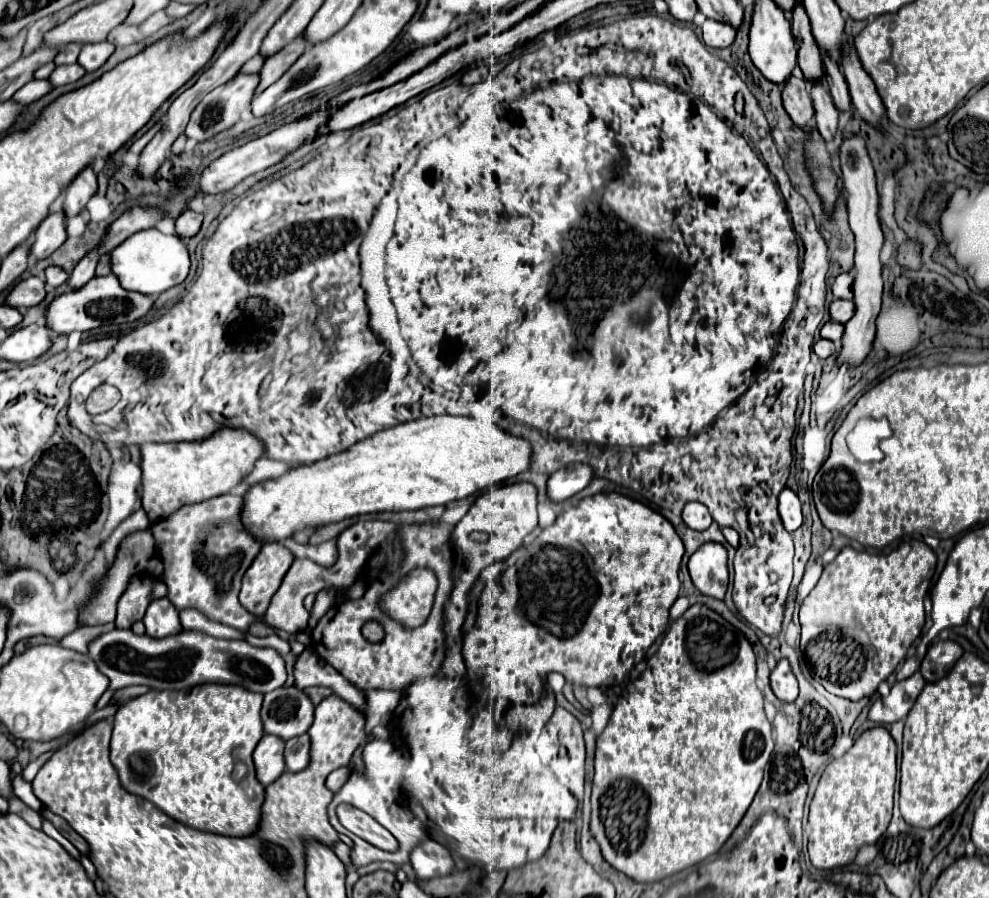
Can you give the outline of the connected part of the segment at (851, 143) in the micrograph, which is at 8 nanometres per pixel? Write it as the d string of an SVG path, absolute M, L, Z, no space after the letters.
M851 134L839 146L841 170L847 188L847 210L849 210L849 226L855 234L855 276L853 276L853 302L855 302L855 316L845 324L843 348L839 352L839 364L855 366L863 362L867 352L871 350L875 338L875 320L881 310L881 294L883 294L883 280L881 280L881 262L879 252L883 246L883 230L877 218L879 208L879 194L875 182L875 170L869 160L865 140Z

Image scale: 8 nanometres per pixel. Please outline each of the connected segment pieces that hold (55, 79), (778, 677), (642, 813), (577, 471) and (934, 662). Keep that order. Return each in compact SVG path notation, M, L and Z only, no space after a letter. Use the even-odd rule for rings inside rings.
M71 64L71 66L57 66L49 76L49 80L53 86L63 86L63 84L77 82L83 76L85 76L85 68L81 68L79 64Z
M785 658L779 660L777 666L771 672L771 688L773 688L775 696L781 702L793 702L797 698L797 692L799 692L797 678L791 672L791 666L789 666L789 662Z
M693 604L689 610L671 622L659 650L647 660L645 672L631 684L625 686L621 692L613 714L605 726L605 730L597 738L597 748L595 748L595 778L593 778L593 794L591 794L591 834L601 846L603 858L617 868L619 872L627 874L635 882L657 882L663 880L679 870L685 870L707 856L713 856L719 852L719 848L727 842L731 832L737 828L741 822L743 814L747 812L755 792L761 786L763 778L763 768L773 752L773 738L771 738L771 724L763 712L763 694L755 684L755 654L749 644L749 640L739 632L733 624L729 624L721 614L715 610L707 608L705 604ZM633 836L641 836L641 842L633 842Z
M569 464L551 474L547 482L547 494L553 502L563 502L587 488L593 478L595 472L589 464Z
M935 640L921 662L921 674L927 682L937 682L951 672L955 662L961 658L963 648L953 640Z

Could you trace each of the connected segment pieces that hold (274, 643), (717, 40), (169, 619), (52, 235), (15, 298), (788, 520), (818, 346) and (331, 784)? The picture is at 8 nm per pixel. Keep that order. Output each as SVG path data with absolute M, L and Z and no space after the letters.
M247 634L247 642L249 644L253 644L253 646L259 646L259 648L273 648L273 650L277 650L281 656L285 656L285 654L289 654L289 644L283 640L283 638L279 638L279 636L269 636L269 638L255 638L255 636L251 636L251 634Z
M705 20L703 22L703 40L711 48L727 48L735 40L735 28L725 22L717 20Z
M161 598L149 604L143 624L147 628L147 636L153 636L153 638L165 638L165 636L175 636L183 632L183 626L179 622L179 612L177 608L171 608L167 598Z
M63 210L49 214L37 228L33 244L31 244L31 256L33 258L47 258L53 254L63 242L67 240L65 230L65 214Z
M27 278L13 286L13 290L5 296L5 302L13 308L19 306L35 306L45 298L45 282L41 278Z
M785 488L779 496L779 514L781 514L781 520L783 520L783 526L787 532L795 532L801 522L803 522L803 516L801 516L801 502L797 498L797 494L789 488Z
M817 340L815 342L815 346L813 346L813 350L815 350L815 354L821 358L821 360L825 360L825 358L829 358L831 354L835 354L835 344L831 342L831 340Z
M339 768L339 770L333 770L329 776L327 776L327 788L331 790L331 792L337 792L345 782L347 782L347 778L349 778L349 768Z

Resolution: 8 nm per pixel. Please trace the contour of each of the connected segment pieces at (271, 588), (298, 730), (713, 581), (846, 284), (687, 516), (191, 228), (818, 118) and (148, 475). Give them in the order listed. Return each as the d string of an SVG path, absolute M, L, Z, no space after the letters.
M267 542L243 576L243 588L239 594L243 608L253 612L253 616L263 616L291 564L293 556L287 548L277 542Z
M295 686L277 688L265 694L261 718L265 734L273 734L281 740L301 736L313 724L313 702L307 694Z
M719 542L703 544L689 558L689 574L695 588L711 598L723 600L727 584L729 584L729 568L727 568L727 550Z
M839 274L831 286L835 298L851 300L851 274Z
M689 502L683 510L683 522L693 528L693 530L707 530L713 522L707 506L703 506L701 502Z
M183 210L175 220L175 234L187 240L199 232L201 222L203 222L203 214L193 212L193 210Z
M817 80L811 84L811 100L815 108L815 124L825 140L831 140L837 132L839 124L839 110L835 108L829 88L823 80Z
M223 426L209 438L197 442L143 444L141 454L143 508L153 522L169 516L183 504L195 504L209 500L211 496L227 494L253 470L253 464L265 454L265 448L263 442L245 428Z

